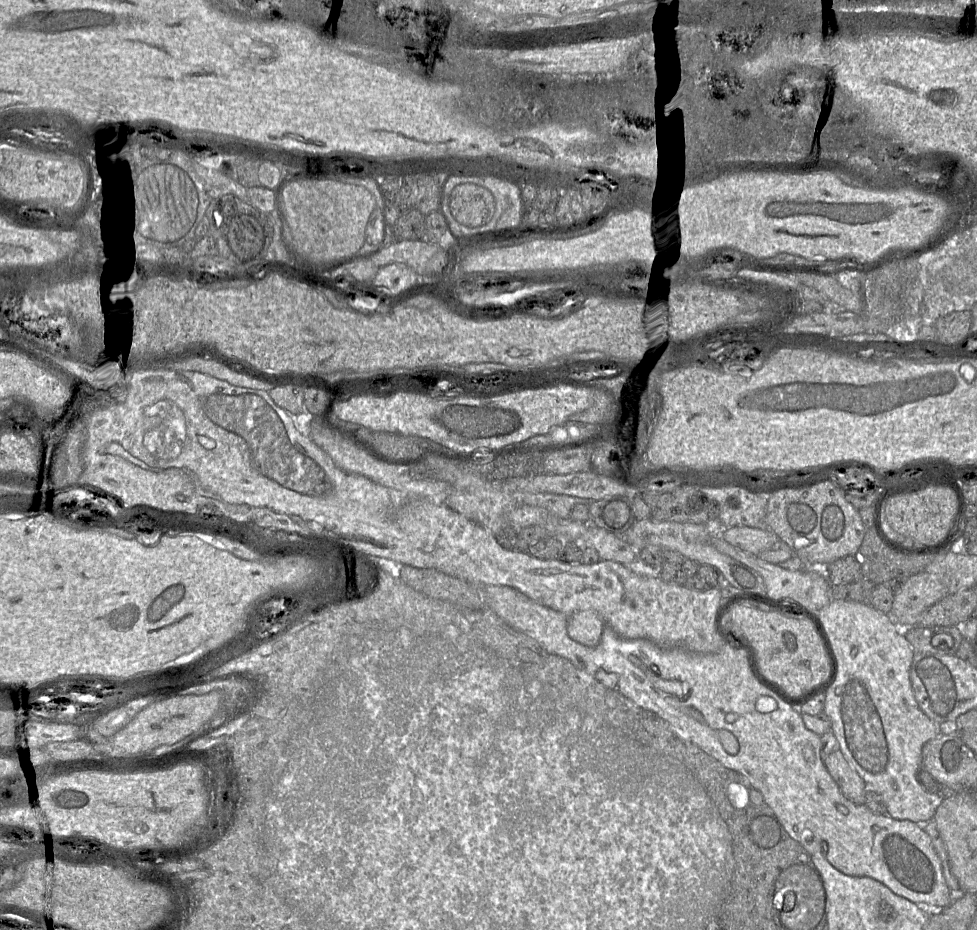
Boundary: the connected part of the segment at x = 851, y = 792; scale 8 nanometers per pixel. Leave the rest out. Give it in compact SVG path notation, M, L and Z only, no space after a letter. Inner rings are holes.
M840 750L827 755L824 758L824 765L841 792L849 800L859 805L865 803L866 784L849 765Z

